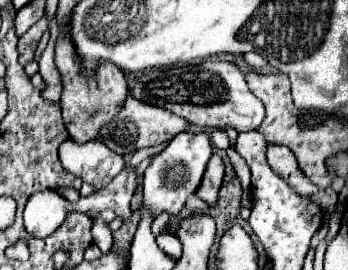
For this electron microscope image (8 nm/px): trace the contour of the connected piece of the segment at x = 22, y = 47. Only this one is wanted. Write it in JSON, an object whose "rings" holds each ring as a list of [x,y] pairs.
{"rings":[[[43,16],[37,24],[33,24],[29,28],[29,32],[25,36],[19,38],[19,62],[25,66],[27,62],[33,60],[33,54],[35,54],[35,48],[41,40],[41,36],[47,32],[47,18]]]}

